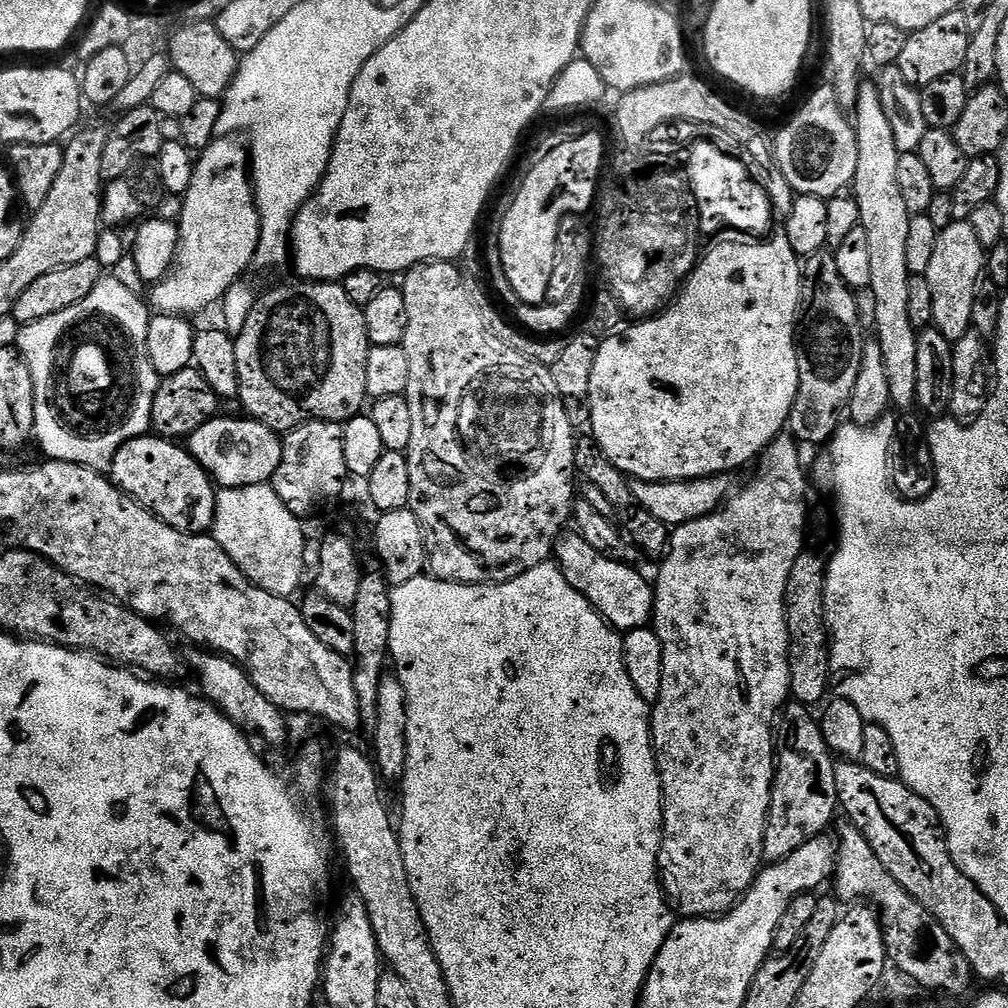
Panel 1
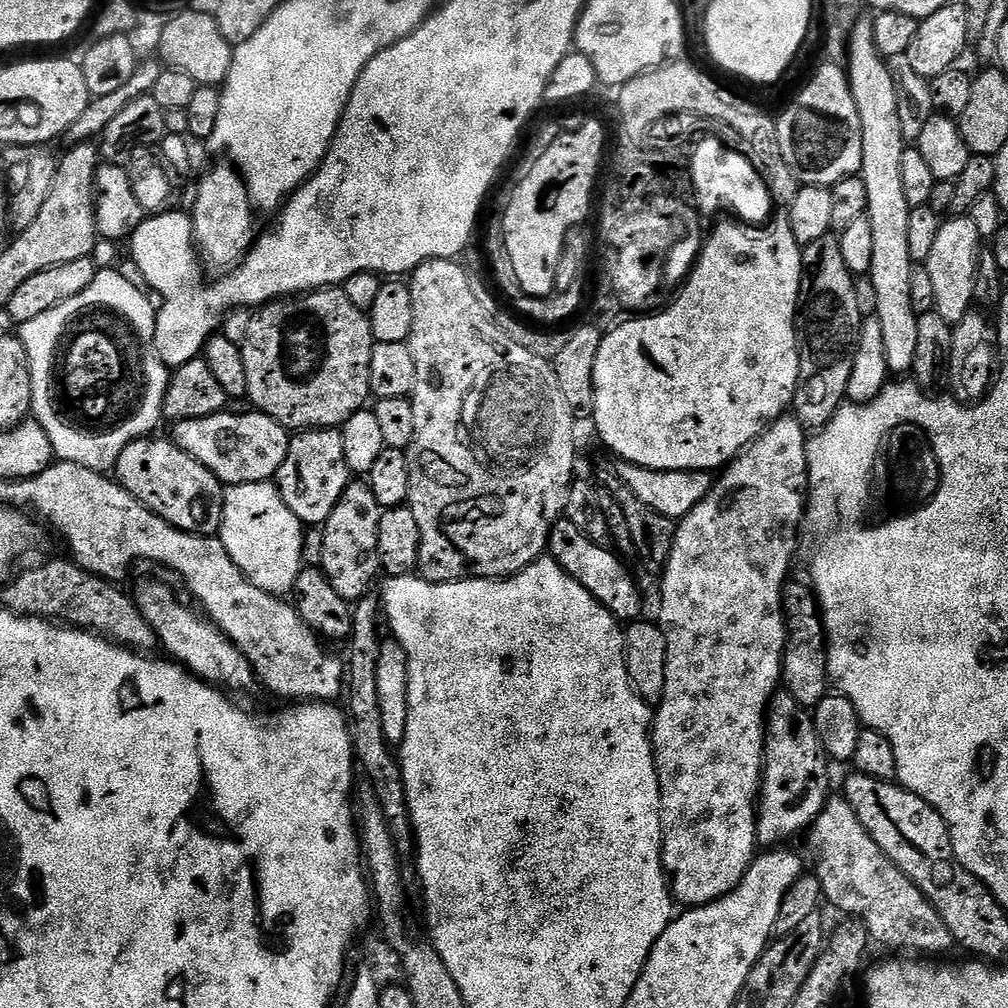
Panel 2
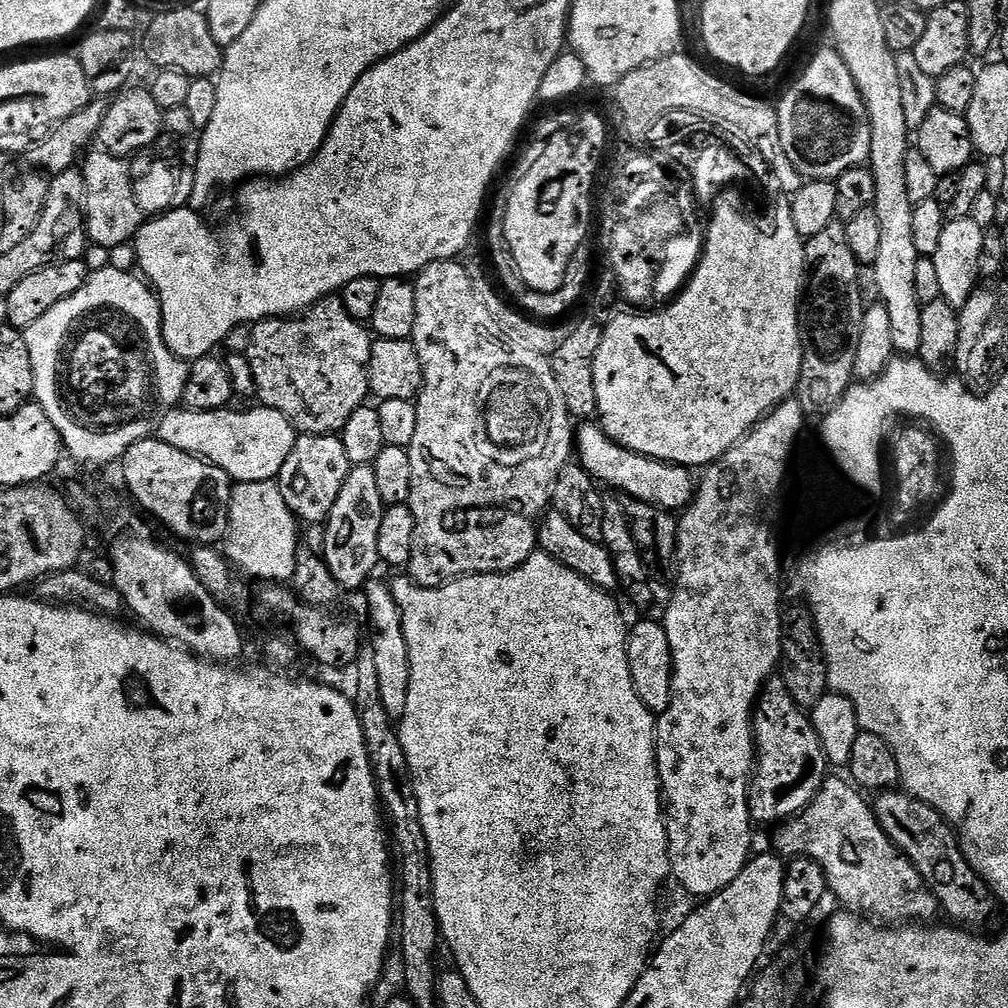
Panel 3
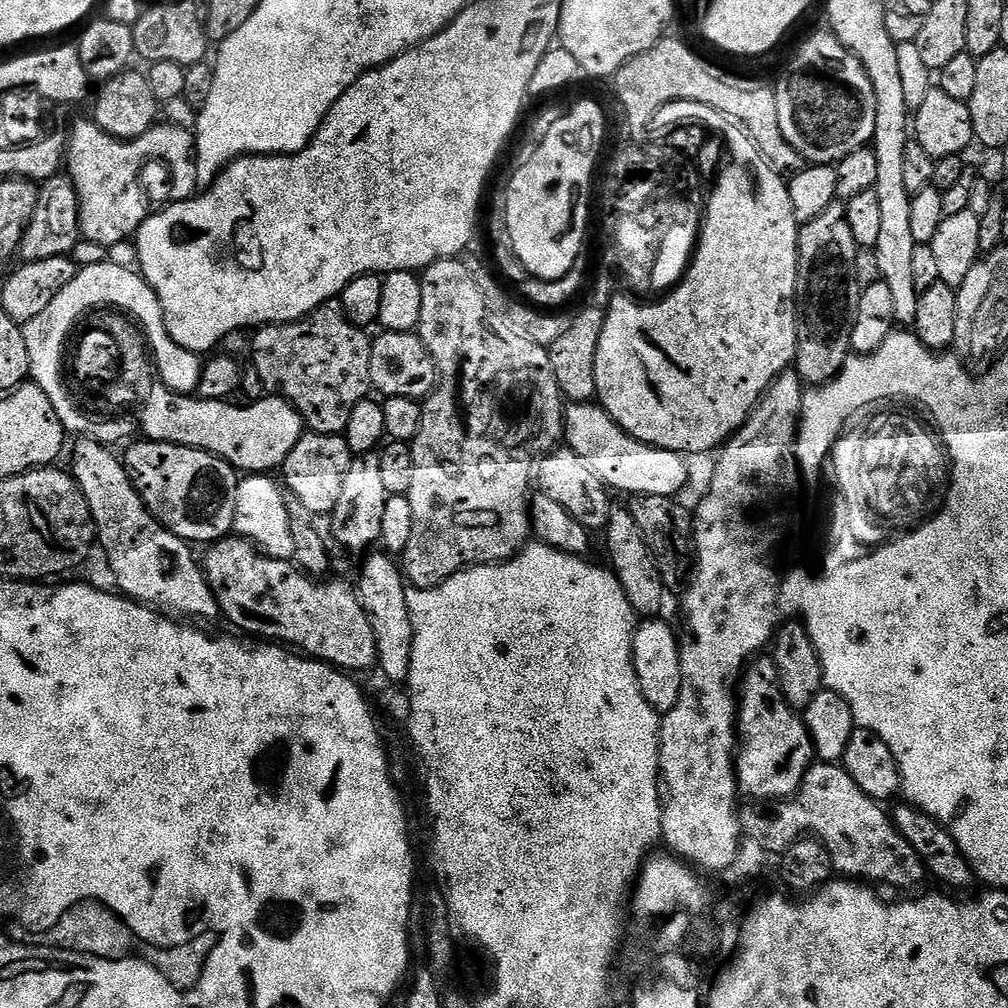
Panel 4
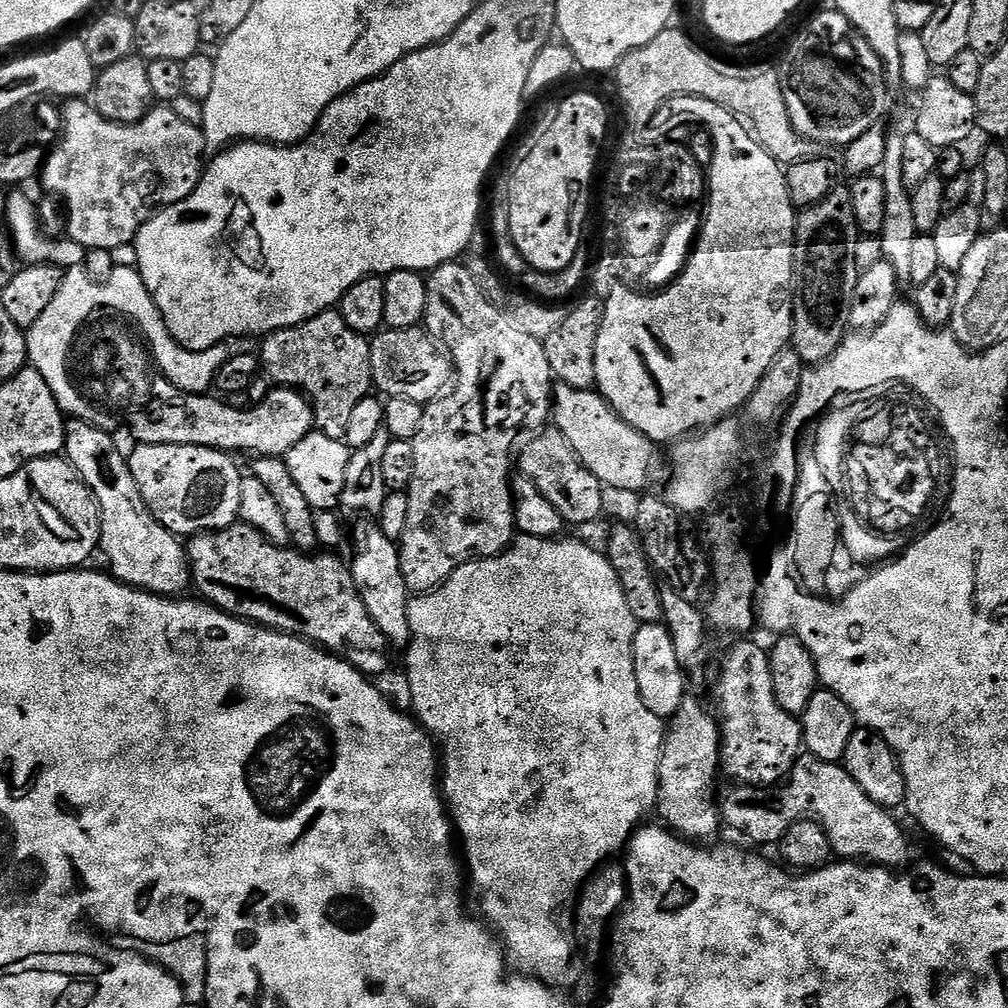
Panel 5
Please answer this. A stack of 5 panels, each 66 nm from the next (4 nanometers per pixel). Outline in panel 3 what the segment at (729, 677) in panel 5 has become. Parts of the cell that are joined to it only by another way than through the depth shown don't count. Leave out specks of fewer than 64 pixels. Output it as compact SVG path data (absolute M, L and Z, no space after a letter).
M774 674L764 684L752 717L756 738L756 759L748 785L748 809L753 825L772 824L791 820L818 794L830 772L828 759L812 725L812 717L790 698L786 682Z

